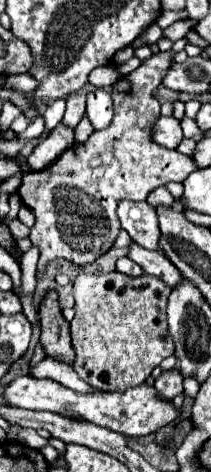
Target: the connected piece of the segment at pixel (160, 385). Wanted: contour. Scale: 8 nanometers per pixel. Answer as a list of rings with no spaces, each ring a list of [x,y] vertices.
[[[177,368],[171,372],[163,372],[155,380],[155,390],[161,400],[173,400],[175,396],[179,396],[183,392],[183,376],[179,376]]]

